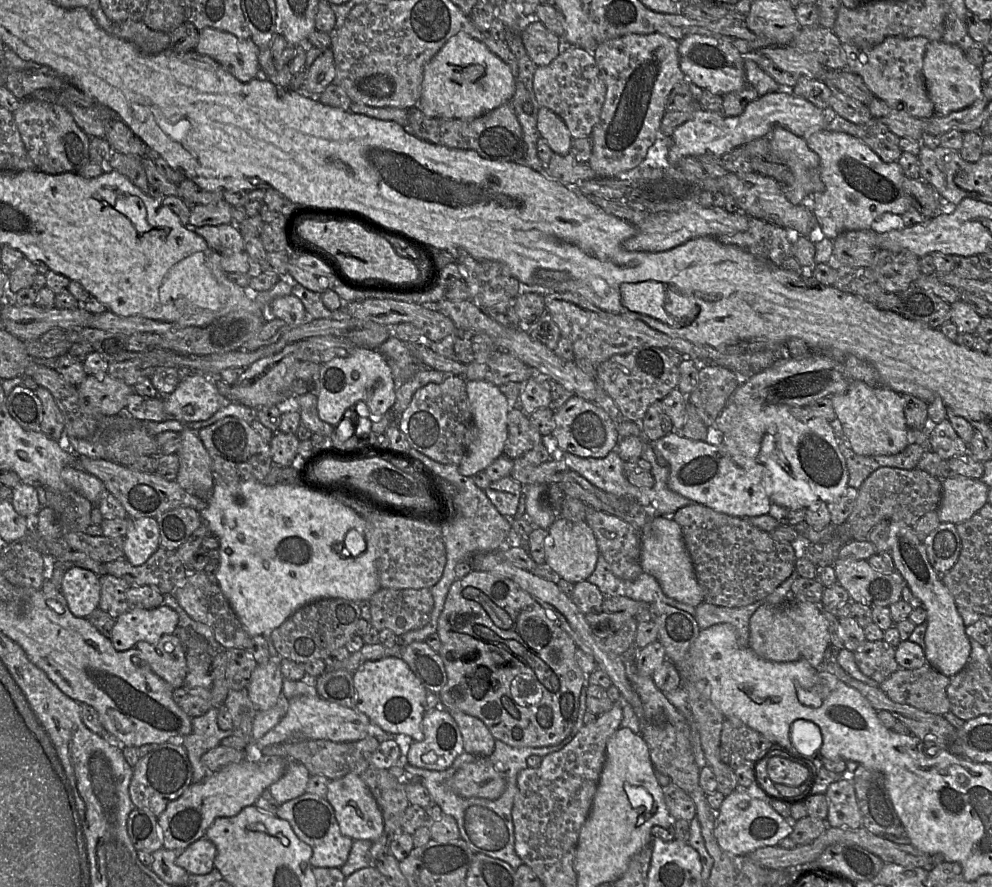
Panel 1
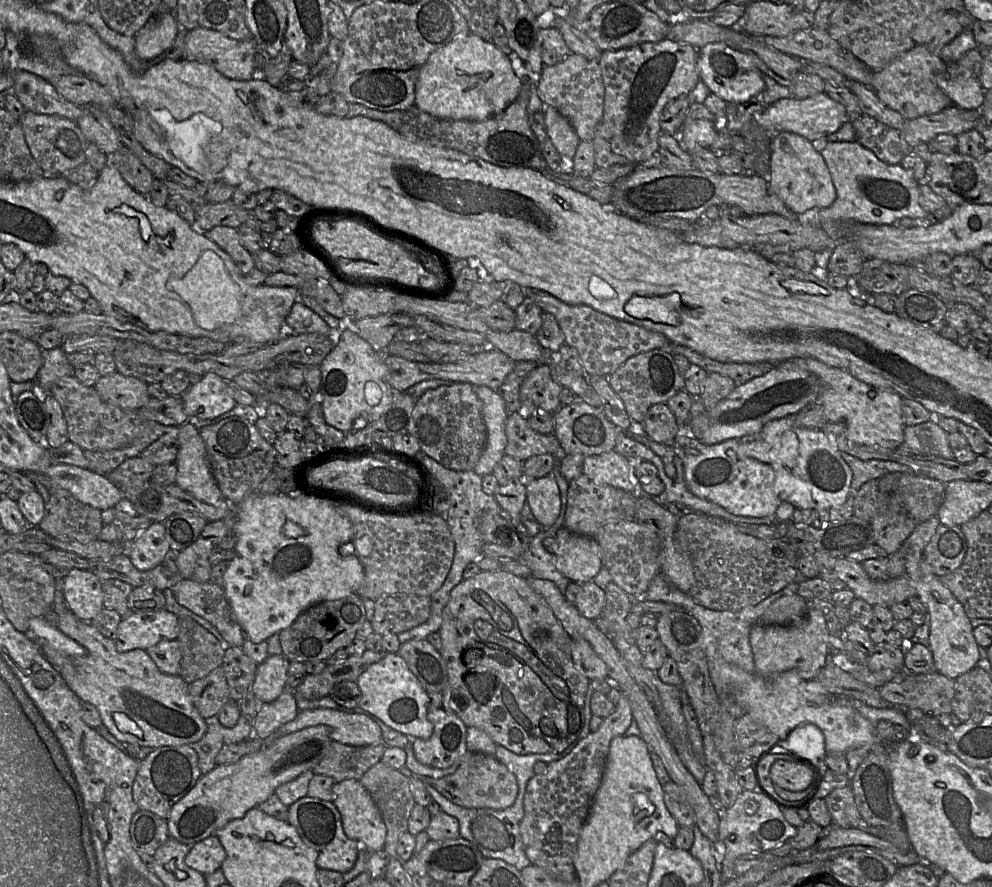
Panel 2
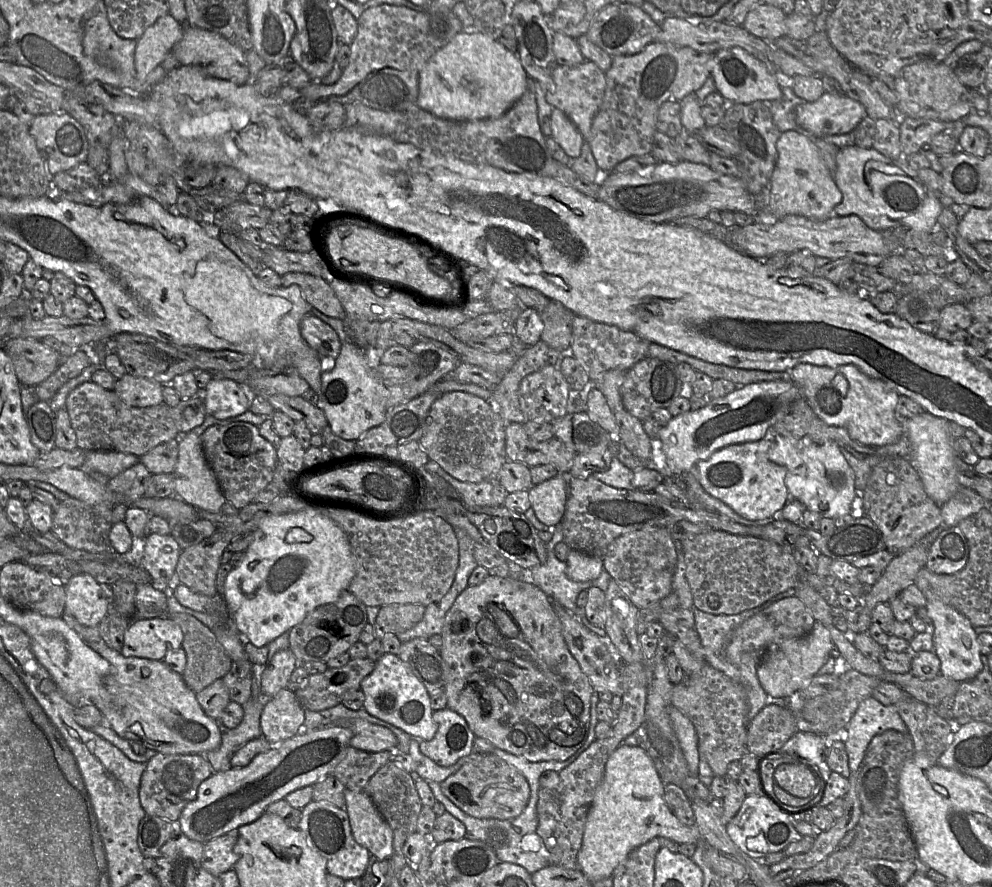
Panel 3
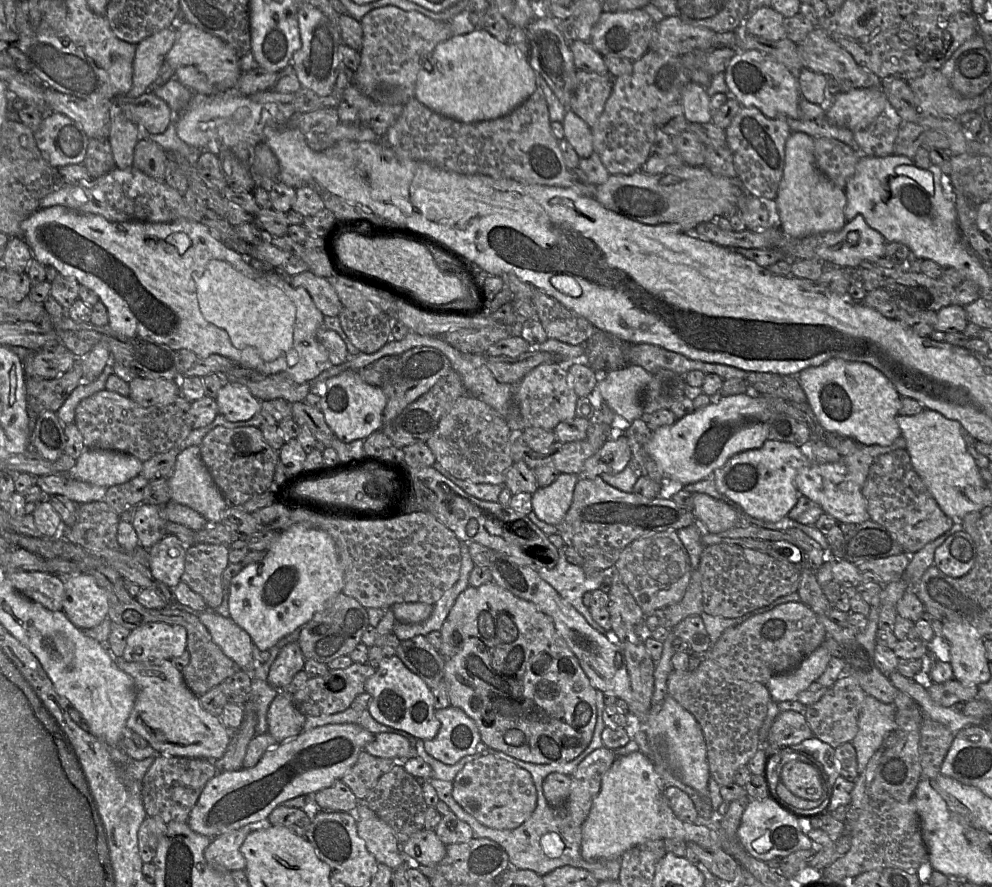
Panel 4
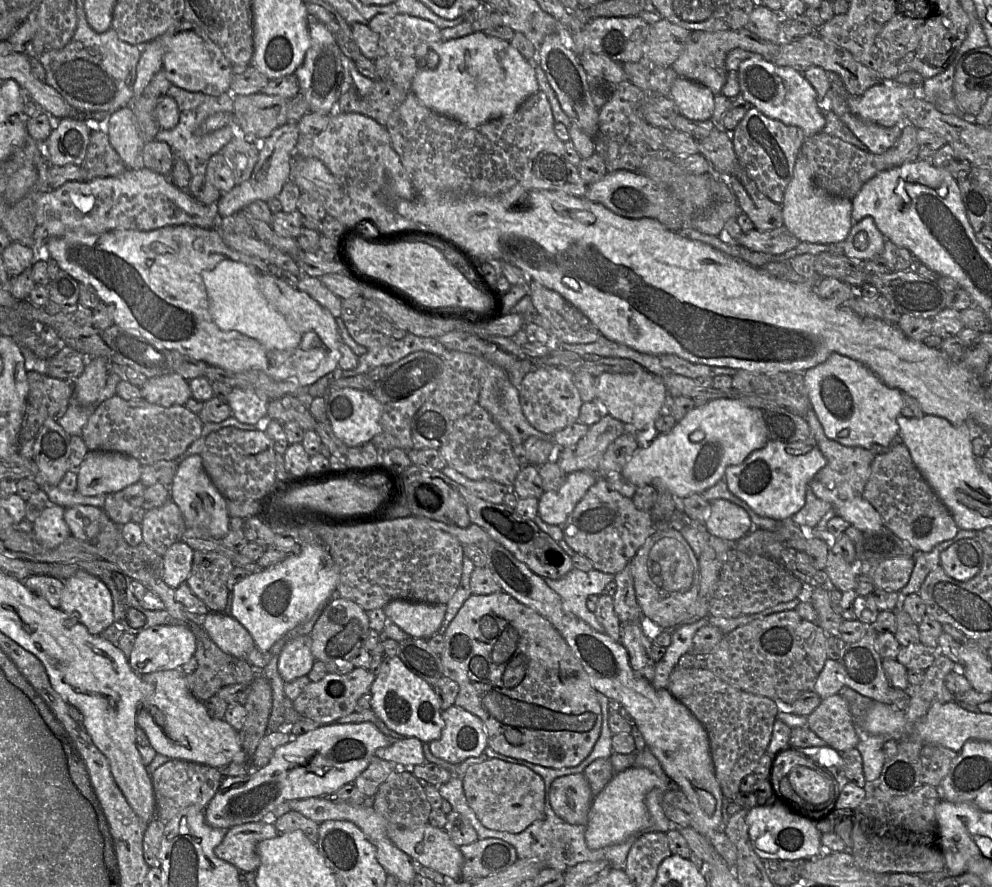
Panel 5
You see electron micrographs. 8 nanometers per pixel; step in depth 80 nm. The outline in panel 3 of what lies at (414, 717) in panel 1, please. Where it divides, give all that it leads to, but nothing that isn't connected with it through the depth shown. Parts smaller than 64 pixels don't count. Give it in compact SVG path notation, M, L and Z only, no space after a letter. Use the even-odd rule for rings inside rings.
M395 654L384 655L376 661L374 670L361 682L365 695L364 709L372 716L383 720L412 737L432 740L438 725L432 719L431 698L424 684L410 667Z

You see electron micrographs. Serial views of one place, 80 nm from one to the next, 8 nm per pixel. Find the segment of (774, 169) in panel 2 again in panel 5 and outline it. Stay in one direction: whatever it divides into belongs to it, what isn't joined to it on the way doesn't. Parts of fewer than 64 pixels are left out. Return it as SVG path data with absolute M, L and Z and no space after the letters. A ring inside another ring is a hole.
M801 153L795 162L793 176L785 190L781 207L783 226L800 242L841 247L854 224L851 217L851 200L830 196L816 187L808 163Z

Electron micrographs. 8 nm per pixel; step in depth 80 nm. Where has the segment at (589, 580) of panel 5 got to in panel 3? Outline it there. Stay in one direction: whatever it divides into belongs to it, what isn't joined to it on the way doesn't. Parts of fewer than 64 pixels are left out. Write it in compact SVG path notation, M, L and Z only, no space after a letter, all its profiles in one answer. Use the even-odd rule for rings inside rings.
M547 551L547 561L539 566L529 569L533 584L546 593L553 603L565 608L577 617L589 630L600 637L606 637L604 629L589 622L583 608L577 605L577 597L583 590L596 586L606 592L611 575L604 569L594 581L576 582L567 575L566 562L559 560L553 551Z

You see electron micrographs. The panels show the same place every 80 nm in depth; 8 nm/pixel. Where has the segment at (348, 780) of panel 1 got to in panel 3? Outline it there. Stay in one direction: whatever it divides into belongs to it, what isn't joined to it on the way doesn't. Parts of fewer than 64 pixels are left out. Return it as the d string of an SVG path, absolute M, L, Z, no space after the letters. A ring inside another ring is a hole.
M345 789L345 810L349 817L352 836L377 859L388 860L393 854L393 832L365 791Z

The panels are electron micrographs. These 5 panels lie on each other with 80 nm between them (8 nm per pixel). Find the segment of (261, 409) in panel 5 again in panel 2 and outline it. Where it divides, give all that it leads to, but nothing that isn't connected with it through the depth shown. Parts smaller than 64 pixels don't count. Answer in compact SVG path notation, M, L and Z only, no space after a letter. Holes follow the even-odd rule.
M208 373L201 377L196 384L191 385L184 392L180 399L183 409L188 419L214 419L229 412L235 405L236 401L232 396L230 383L214 373Z

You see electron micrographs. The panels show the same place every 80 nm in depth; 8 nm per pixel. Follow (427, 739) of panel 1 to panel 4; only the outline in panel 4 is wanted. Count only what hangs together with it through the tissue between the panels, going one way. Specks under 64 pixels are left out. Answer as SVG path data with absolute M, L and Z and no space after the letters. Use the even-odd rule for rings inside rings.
M453 706L435 711L436 718L440 721L440 729L437 735L424 741L425 751L436 760L446 764L454 765L463 757L474 755L479 751L482 744L480 731L474 722L463 710Z

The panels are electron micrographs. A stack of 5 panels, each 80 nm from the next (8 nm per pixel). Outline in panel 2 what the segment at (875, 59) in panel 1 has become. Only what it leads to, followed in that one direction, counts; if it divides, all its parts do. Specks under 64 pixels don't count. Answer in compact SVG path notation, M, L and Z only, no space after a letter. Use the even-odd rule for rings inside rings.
M917 45L892 60L886 67L871 72L871 88L888 107L899 112L906 120L938 113L952 105L951 99L937 85L936 75L946 70L946 63L926 46Z

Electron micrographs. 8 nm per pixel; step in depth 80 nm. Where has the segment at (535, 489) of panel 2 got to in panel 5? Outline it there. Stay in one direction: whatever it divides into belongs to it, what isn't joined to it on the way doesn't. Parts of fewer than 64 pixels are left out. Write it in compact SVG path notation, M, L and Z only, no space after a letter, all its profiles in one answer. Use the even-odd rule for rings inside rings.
M595 472L567 474L558 490L544 491L538 499L538 516L547 524L561 526L598 478Z

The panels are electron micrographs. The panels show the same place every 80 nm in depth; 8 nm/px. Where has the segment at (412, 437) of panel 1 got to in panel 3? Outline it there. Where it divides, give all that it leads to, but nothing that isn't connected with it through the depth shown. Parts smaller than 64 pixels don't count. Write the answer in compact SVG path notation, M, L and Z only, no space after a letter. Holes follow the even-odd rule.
M446 392L433 403L418 442L429 459L454 478L472 483L492 481L497 479L501 467L508 460L506 424L489 401L466 392Z

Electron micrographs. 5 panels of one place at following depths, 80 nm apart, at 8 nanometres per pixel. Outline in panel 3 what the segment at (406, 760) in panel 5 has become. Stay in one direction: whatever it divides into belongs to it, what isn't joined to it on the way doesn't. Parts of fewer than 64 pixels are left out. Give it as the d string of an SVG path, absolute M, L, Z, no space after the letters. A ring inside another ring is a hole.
M363 719L340 720L333 723L333 726L350 728L354 735L349 745L358 750L367 752L391 751L398 744L392 731Z

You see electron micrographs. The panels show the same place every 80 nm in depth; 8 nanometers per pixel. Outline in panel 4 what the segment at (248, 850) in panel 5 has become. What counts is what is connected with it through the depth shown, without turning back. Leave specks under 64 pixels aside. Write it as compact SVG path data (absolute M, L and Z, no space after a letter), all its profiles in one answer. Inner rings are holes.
M269 822L252 823L213 838L204 853L206 861L217 870L244 870L246 860L240 852L241 845L251 832L270 825Z

